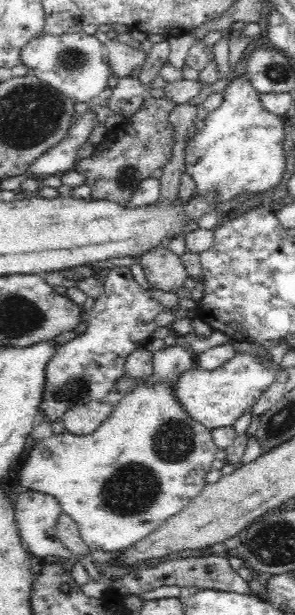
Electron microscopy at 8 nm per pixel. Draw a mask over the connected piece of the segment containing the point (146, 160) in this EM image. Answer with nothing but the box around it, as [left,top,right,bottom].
[75,96,176,207]

